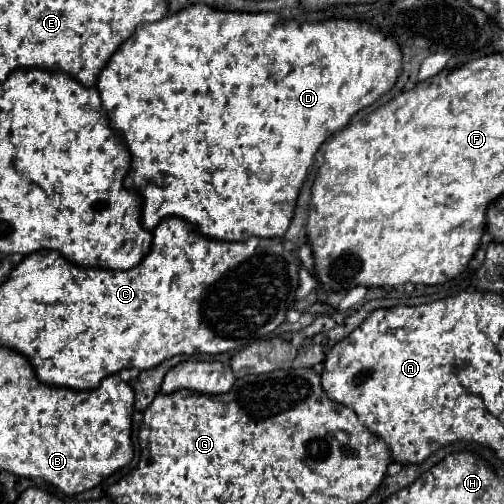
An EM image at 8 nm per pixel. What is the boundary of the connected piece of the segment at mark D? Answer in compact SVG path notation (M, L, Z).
M204 3L188 5L182 11L168 15L154 23L142 23L134 35L124 41L110 57L108 65L98 77L98 91L102 97L102 109L108 113L112 127L124 137L132 155L132 171L128 175L128 187L138 189L144 199L142 225L154 229L164 217L182 217L198 233L220 241L244 241L248 237L282 237L294 217L296 199L314 163L320 145L338 129L342 129L352 115L372 105L380 95L388 93L398 75L402 75L402 51L390 35L382 35L378 27L356 19L328 19L318 23L280 23L280 15L272 11L242 13L242 11L218 11Z

